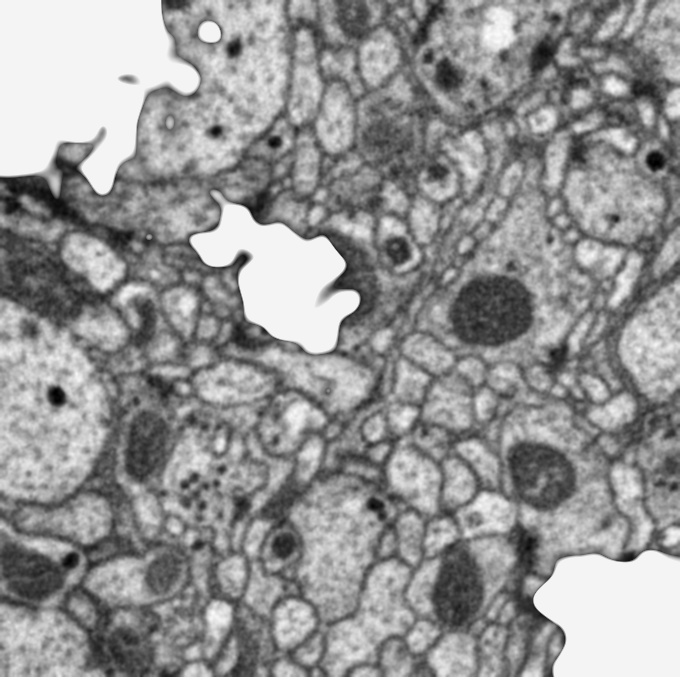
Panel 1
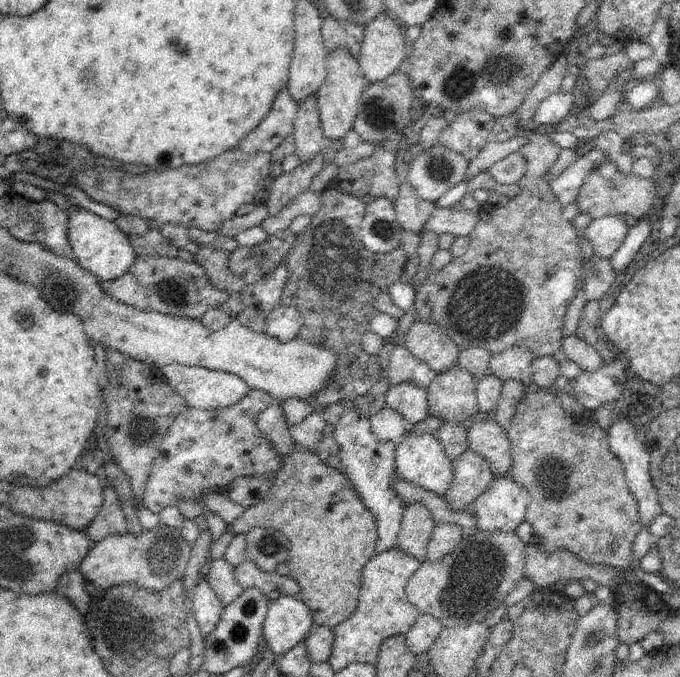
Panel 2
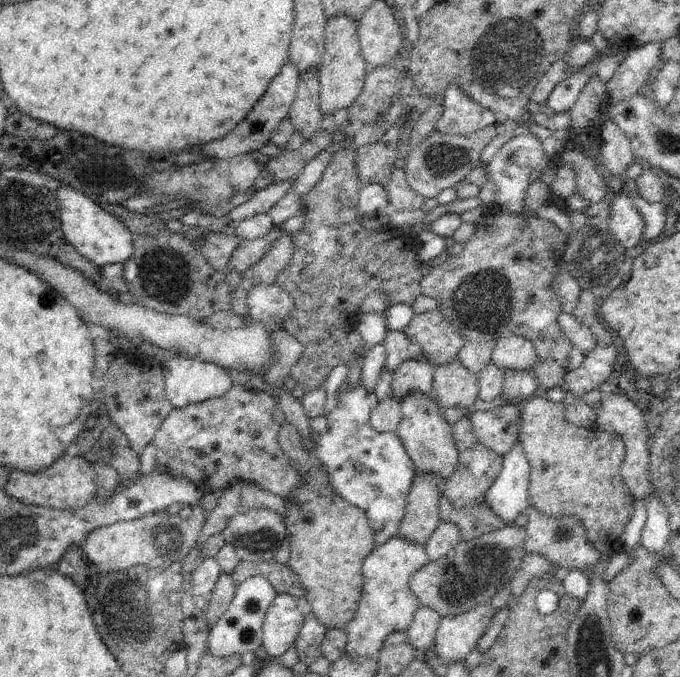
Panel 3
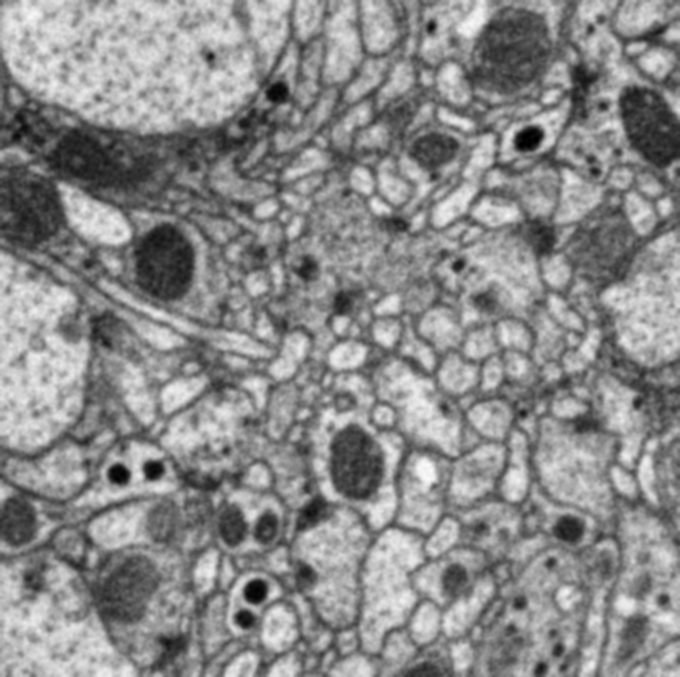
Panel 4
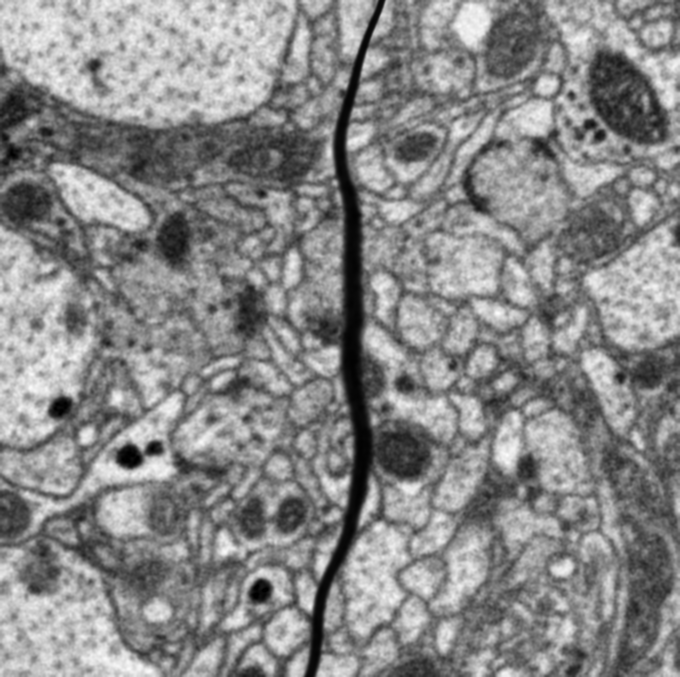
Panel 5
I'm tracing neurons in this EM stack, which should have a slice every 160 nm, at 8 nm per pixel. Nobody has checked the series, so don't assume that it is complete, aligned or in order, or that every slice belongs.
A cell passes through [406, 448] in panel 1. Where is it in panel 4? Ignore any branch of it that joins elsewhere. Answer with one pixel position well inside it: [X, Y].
[429, 420]

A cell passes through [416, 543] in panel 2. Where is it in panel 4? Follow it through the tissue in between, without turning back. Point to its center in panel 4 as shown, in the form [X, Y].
[423, 479]

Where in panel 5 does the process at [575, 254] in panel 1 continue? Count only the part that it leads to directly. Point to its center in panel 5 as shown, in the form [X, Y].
[644, 203]

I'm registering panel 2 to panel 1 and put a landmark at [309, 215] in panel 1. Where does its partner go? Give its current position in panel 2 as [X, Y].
[308, 217]

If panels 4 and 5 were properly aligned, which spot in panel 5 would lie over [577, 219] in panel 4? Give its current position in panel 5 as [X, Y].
[565, 213]

